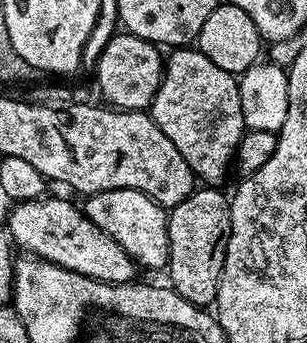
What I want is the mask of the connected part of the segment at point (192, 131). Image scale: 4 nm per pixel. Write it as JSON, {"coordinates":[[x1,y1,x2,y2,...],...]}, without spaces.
{"coordinates":[[187,45,181,49,169,52,162,72,162,84,156,93,148,113,160,125,160,133,180,149,180,157,188,161,194,170,195,176,206,185,222,185,226,174,232,171,234,154,242,140,242,134,248,130,244,121,244,113,240,109,240,93,238,92,238,79,230,75,220,65,215,65,204,57,204,53]]}

